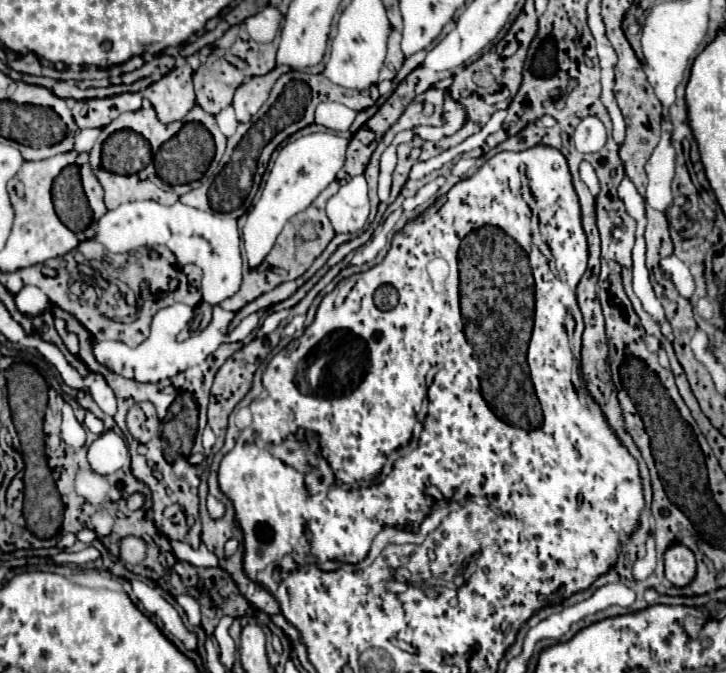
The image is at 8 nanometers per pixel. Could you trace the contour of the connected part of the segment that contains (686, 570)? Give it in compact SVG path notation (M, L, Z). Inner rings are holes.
M671 544L665 550L665 578L675 586L685 586L695 576L695 556L683 544Z

